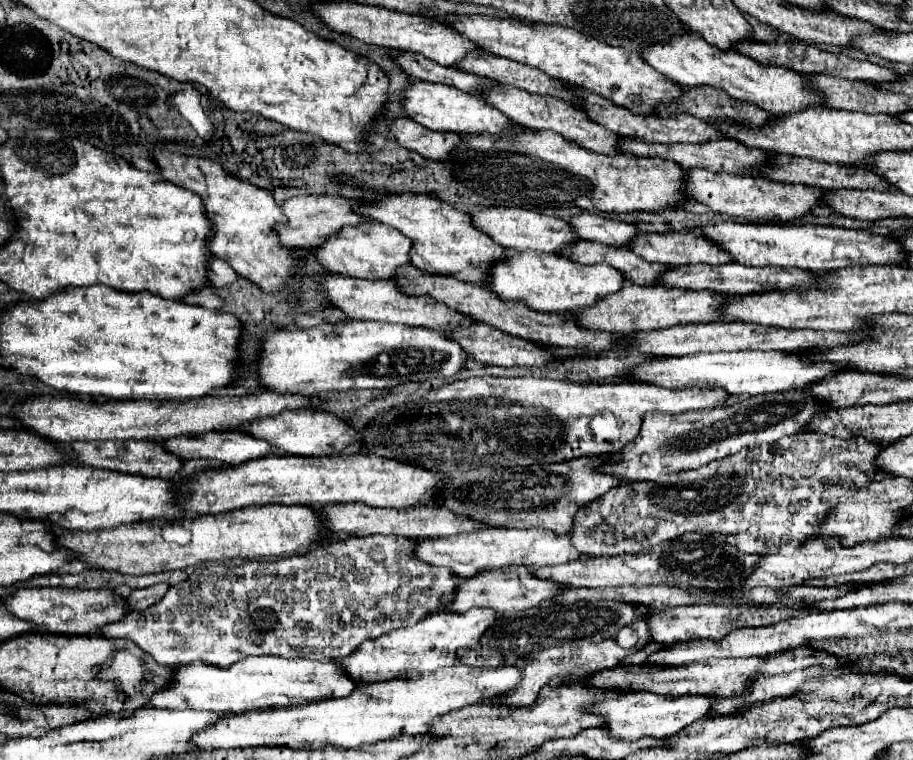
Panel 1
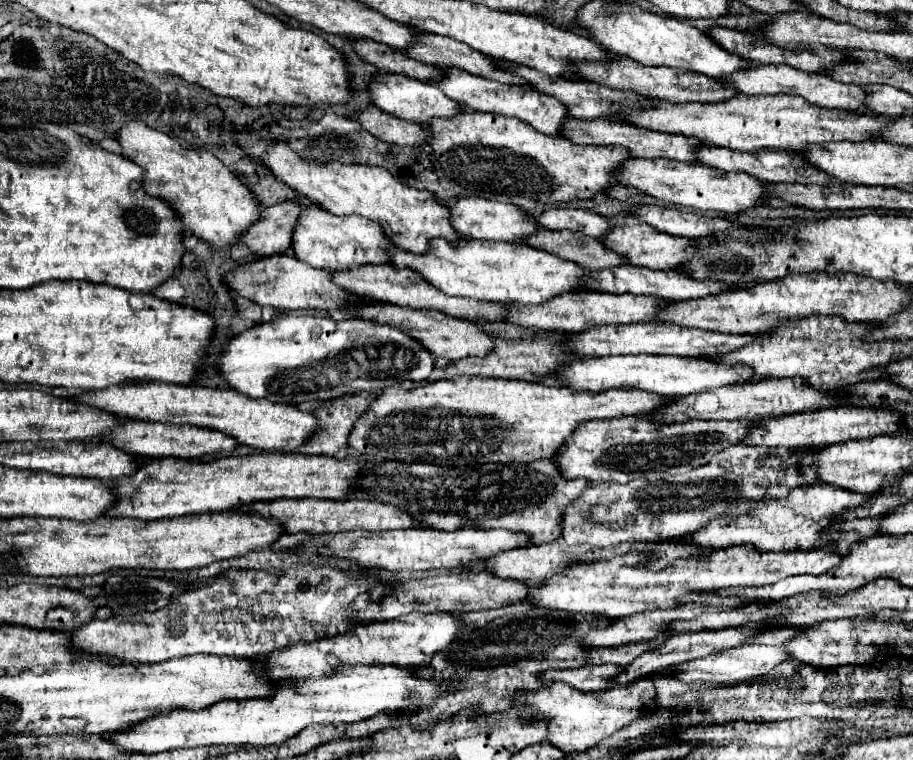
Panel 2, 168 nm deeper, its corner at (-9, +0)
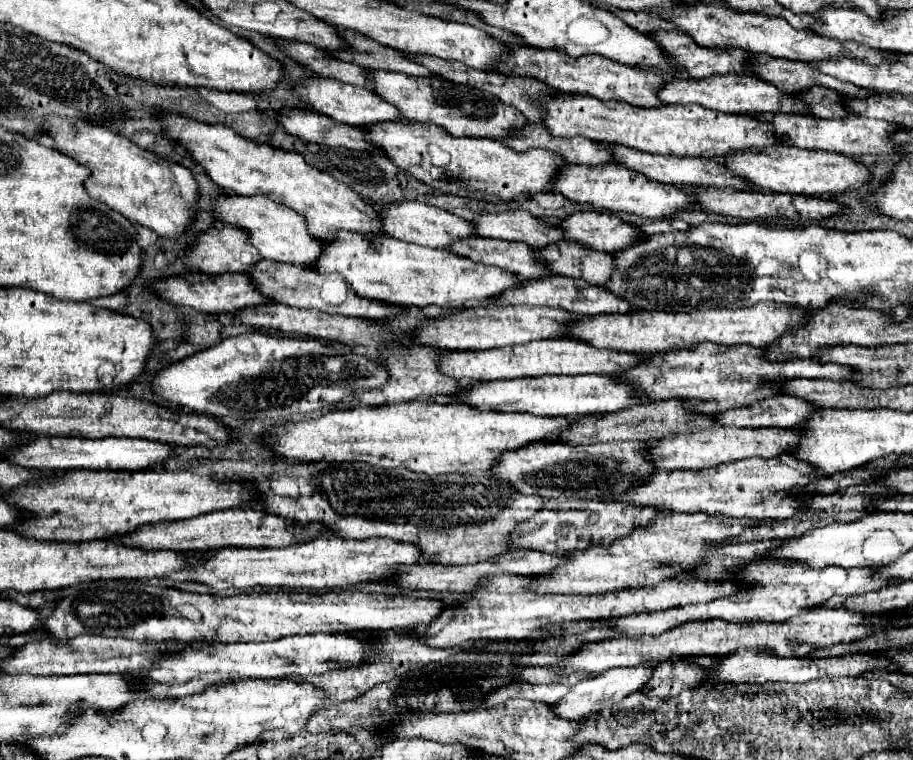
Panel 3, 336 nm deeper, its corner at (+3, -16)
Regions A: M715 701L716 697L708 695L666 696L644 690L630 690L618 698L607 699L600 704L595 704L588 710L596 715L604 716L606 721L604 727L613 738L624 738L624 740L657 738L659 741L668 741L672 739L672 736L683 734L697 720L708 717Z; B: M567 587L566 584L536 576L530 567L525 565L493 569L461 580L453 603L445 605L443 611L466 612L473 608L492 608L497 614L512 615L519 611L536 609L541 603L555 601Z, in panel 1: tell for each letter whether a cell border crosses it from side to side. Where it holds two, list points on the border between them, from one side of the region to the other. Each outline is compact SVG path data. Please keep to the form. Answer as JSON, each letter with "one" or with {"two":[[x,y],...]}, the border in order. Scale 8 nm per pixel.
{"A":"one","B":"one"}

